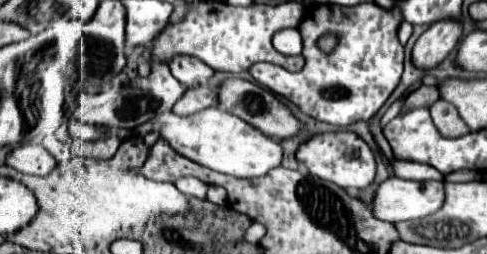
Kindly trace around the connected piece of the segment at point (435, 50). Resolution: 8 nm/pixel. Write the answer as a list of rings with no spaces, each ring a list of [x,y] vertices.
[[[442,20],[432,24],[414,44],[412,64],[418,70],[430,70],[438,66],[458,44],[462,34],[462,24],[452,20]]]

